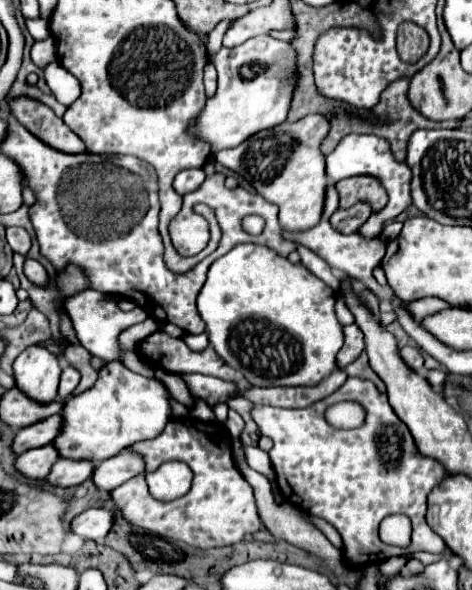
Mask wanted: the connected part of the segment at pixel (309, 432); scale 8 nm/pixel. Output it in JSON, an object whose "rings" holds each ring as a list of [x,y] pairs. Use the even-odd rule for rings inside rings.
{"rings":[[[347,377],[343,387],[305,409],[257,405],[253,419],[261,433],[275,443],[275,451],[271,451],[269,457],[281,495],[295,507],[321,513],[321,519],[339,531],[343,539],[341,551],[349,565],[377,565],[393,555],[409,555],[417,549],[429,553],[441,553],[445,549],[441,537],[425,521],[427,495],[445,477],[443,467],[417,453],[409,429],[393,413],[387,395],[371,381]],[[345,397],[355,397],[365,407],[367,419],[363,427],[337,431],[325,421],[325,409]],[[393,513],[405,513],[413,523],[411,545],[405,549],[389,547],[377,537],[381,519]]]}

